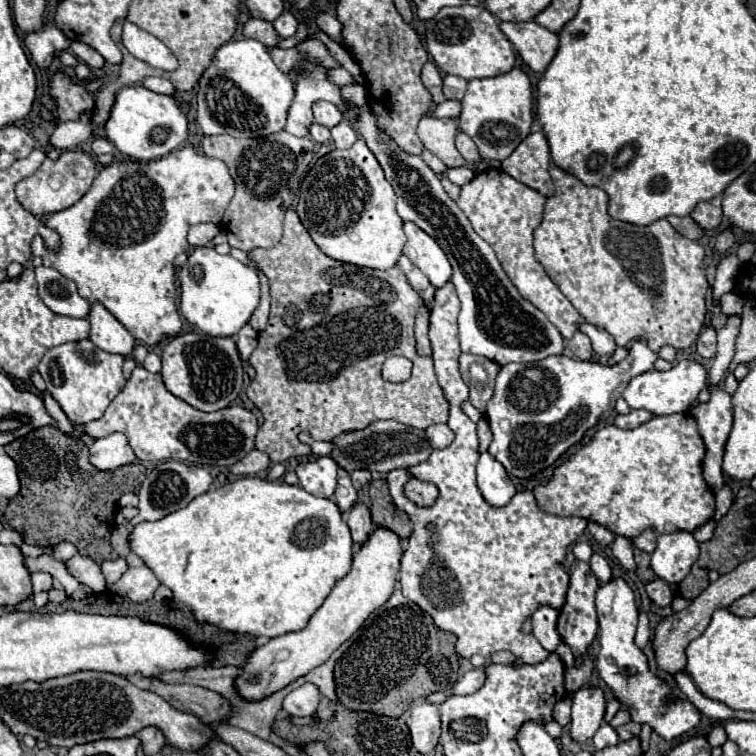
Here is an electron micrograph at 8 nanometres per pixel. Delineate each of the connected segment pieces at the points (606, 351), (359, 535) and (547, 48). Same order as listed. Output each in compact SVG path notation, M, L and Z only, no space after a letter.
M582 323L580 325L580 331L586 333L592 341L592 349L598 353L598 355L612 355L614 349L616 349L616 341L602 329L590 325L590 323Z
M358 503L358 507L350 509L350 513L346 515L346 523L350 527L352 541L356 547L362 547L376 529L370 519L370 509L364 503Z
M534 21L526 23L500 23L502 33L508 37L508 41L514 45L522 61L532 69L532 71L546 71L550 59L558 51L558 35L544 29L542 25Z

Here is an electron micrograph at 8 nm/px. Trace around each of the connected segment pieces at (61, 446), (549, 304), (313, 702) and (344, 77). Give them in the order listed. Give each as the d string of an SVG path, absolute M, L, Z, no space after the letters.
M46 425L40 427L32 433L28 433L22 439L16 439L12 443L8 443L4 447L4 451L16 461L18 469L20 469L20 495L14 499L14 503L8 503L8 509L4 511L4 521L18 533L24 535L24 541L30 545L38 545L38 547L48 547L48 545L56 545L62 541L72 541L78 551L90 559L94 559L96 563L102 561L112 561L118 555L110 555L112 547L110 547L110 533L114 529L114 515L118 509L118 499L124 493L130 491L138 491L140 481L144 481L144 467L142 465L126 465L126 467L118 467L116 471L100 471L94 465L90 465L88 461L88 447L82 439L64 435L58 427Z
M502 169L482 171L478 177L474 177L468 185L462 187L458 199L458 207L466 213L474 231L496 251L502 269L506 271L514 287L520 291L520 295L534 307L538 307L550 319L550 323L558 327L564 339L572 339L572 335L578 331L582 317L578 315L578 311L574 311L572 303L558 291L540 261L534 257L534 229L542 223L544 203L544 195L512 179Z
M306 683L286 695L286 699L282 703L282 711L286 711L292 717L310 717L316 711L320 699L322 699L322 695L316 689L316 685Z
M330 69L330 79L334 79L334 83L342 83L342 85L350 85L350 83L356 83L356 79L344 69Z

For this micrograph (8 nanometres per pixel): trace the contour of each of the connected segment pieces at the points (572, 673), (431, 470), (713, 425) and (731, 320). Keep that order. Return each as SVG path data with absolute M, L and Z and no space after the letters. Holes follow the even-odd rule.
M584 657L582 665L578 665L576 669L566 669L566 673L564 673L566 691L574 693L574 691L578 691L580 687L584 687L584 685L588 683L592 671L594 671L594 659L592 659L592 657Z
M448 283L446 287L438 289L432 303L432 315L430 315L430 341L432 341L432 359L434 369L438 375L438 383L442 385L446 399L450 403L450 419L448 427L456 433L456 439L452 445L440 451L432 451L426 463L420 463L412 469L396 469L386 475L388 491L394 501L394 505L404 511L410 521L414 523L414 531L408 539L408 549L402 555L402 593L414 601L422 611L426 611L434 623L442 631L450 631L458 637L456 641L456 653L460 657L470 659L472 655L484 655L486 659L496 651L510 651L514 653L522 663L536 665L548 659L548 651L542 649L538 639L534 635L522 633L522 623L528 615L532 615L542 605L552 605L560 611L565 603L566 591L568 591L568 573L562 567L562 561L566 557L568 545L576 543L578 537L586 529L586 519L582 517L560 517L546 513L538 507L532 491L518 491L514 499L500 509L490 507L478 489L476 481L476 465L480 454L478 453L479 439L476 435L476 423L472 423L462 411L460 403L468 399L468 385L462 381L458 371L458 357L460 357L460 345L458 345L458 295L454 291L454 285ZM410 477L432 481L440 489L440 497L434 503L434 507L418 507L410 503L402 495L402 487Z
M716 389L712 391L708 403L700 403L690 413L696 419L700 435L706 443L704 479L714 491L718 491L724 485L722 457L733 423L731 396L726 391Z
M730 315L724 327L718 331L718 355L710 369L710 383L720 383L728 371L728 365L734 357L734 343L740 331L742 319L738 315Z

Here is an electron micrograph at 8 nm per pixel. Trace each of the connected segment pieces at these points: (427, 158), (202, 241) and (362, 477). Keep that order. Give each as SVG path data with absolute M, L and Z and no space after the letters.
M428 149L422 151L422 159L424 159L424 163L426 163L434 173L438 173L438 175L442 175L442 173L446 171L446 165L444 165L436 155L432 155Z
M200 223L200 225L194 225L190 231L188 231L188 243L192 247L204 247L204 245L210 245L212 239L218 235L218 225L214 223Z
M368 469L352 471L352 473L350 473L350 477L352 477L352 485L354 485L356 489L362 489L364 485L368 485L368 483L372 481L372 475L370 475L370 471L368 471Z

